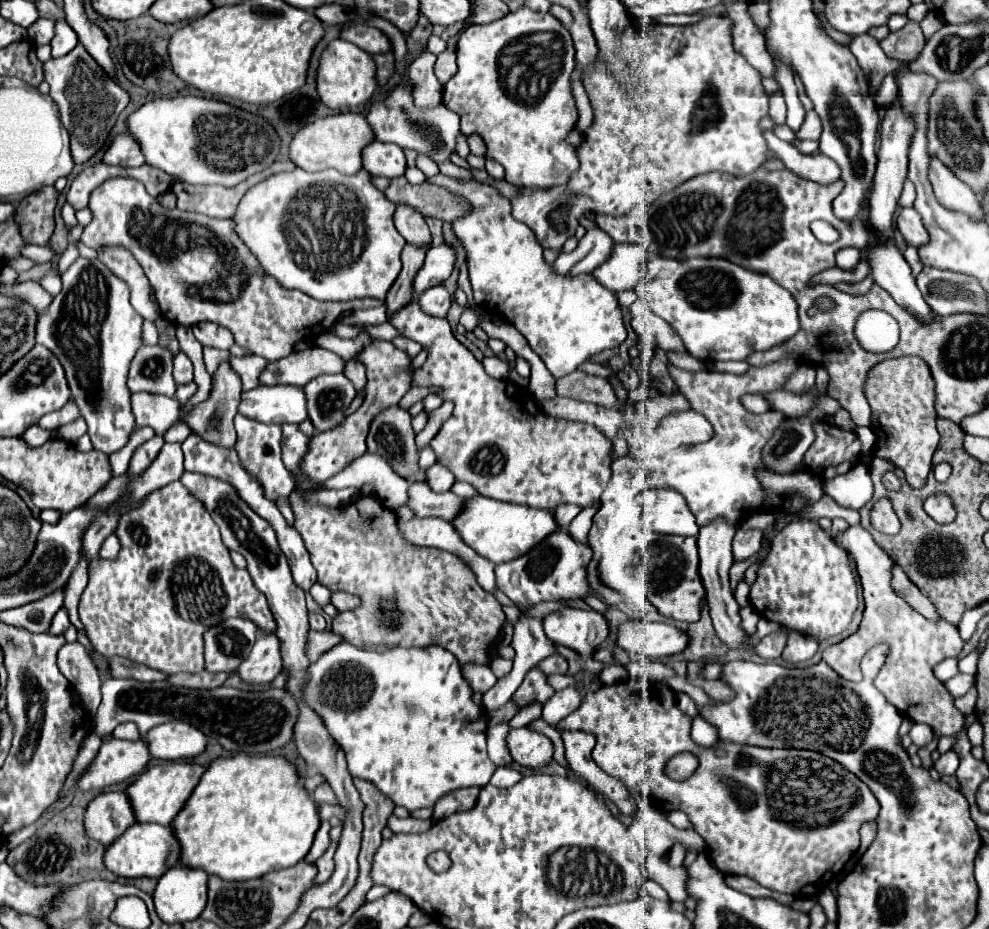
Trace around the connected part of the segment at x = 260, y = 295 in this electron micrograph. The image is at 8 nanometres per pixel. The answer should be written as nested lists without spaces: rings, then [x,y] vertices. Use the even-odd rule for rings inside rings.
[[[113,178],[103,182],[97,190],[93,190],[89,208],[93,212],[93,220],[83,228],[81,242],[85,246],[91,246],[97,252],[107,246],[127,248],[137,258],[145,276],[149,278],[165,320],[187,328],[199,322],[219,324],[231,330],[235,344],[245,348],[249,354],[263,356],[269,362],[289,356],[295,342],[303,340],[305,334],[309,332],[321,334],[325,330],[331,330],[343,312],[367,310],[383,304],[383,300],[375,300],[375,298],[349,300],[349,302],[319,302],[299,290],[287,290],[263,272],[257,258],[247,250],[247,246],[233,232],[231,220],[217,220],[195,212],[163,208],[153,196],[147,194],[141,182],[131,178]]]

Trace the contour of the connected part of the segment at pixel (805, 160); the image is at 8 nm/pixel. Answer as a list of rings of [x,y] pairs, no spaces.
[[[765,130],[765,140],[767,146],[783,160],[783,164],[795,172],[797,176],[803,176],[807,180],[813,182],[821,182],[821,184],[831,184],[839,178],[839,166],[835,164],[835,160],[827,158],[827,156],[805,156],[799,154],[791,144],[779,140],[773,130]]]

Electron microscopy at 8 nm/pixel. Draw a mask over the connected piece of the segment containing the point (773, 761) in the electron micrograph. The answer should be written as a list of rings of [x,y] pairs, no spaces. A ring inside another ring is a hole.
[[[629,678],[629,682],[603,686],[599,692],[589,694],[571,716],[557,724],[557,728],[597,734],[597,766],[609,776],[623,780],[637,804],[645,800],[653,810],[661,810],[663,814],[671,810],[685,812],[695,832],[705,840],[709,860],[723,874],[749,876],[775,892],[795,896],[821,892],[821,886],[837,876],[859,848],[861,824],[875,820],[879,812],[879,802],[873,792],[855,774],[819,752],[743,746],[727,740],[719,740],[713,748],[695,744],[691,740],[691,718],[677,708],[675,692],[663,682]],[[685,750],[699,756],[699,768],[685,782],[671,782],[663,774],[663,766],[671,756]]]

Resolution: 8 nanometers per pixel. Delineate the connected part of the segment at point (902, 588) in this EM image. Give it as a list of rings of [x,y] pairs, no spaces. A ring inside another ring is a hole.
[[[895,566],[893,568],[893,578],[891,578],[891,588],[895,588],[897,596],[901,596],[903,600],[907,600],[907,604],[911,604],[917,612],[921,612],[925,618],[929,620],[937,620],[939,614],[935,612],[933,604],[919,592],[919,588],[905,576],[905,572]]]

